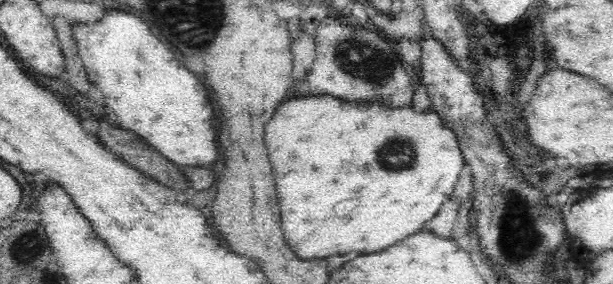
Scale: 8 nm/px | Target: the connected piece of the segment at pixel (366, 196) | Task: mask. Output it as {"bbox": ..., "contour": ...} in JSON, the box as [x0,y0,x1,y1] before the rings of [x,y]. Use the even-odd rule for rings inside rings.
{"bbox":[264,95,465,259],"contour":[[[330,95],[292,99],[276,107],[272,119],[265,125],[264,139],[276,175],[276,189],[284,223],[282,231],[286,243],[300,259],[324,259],[332,253],[344,255],[350,251],[358,251],[360,255],[378,253],[396,241],[418,233],[424,223],[440,211],[442,204],[452,198],[465,161],[454,132],[443,124],[437,111],[429,107],[417,112],[412,103],[404,107],[389,107],[385,101],[344,103]],[[292,207],[316,207],[318,211],[294,211]],[[292,219],[314,225],[292,225],[296,223]]]}

